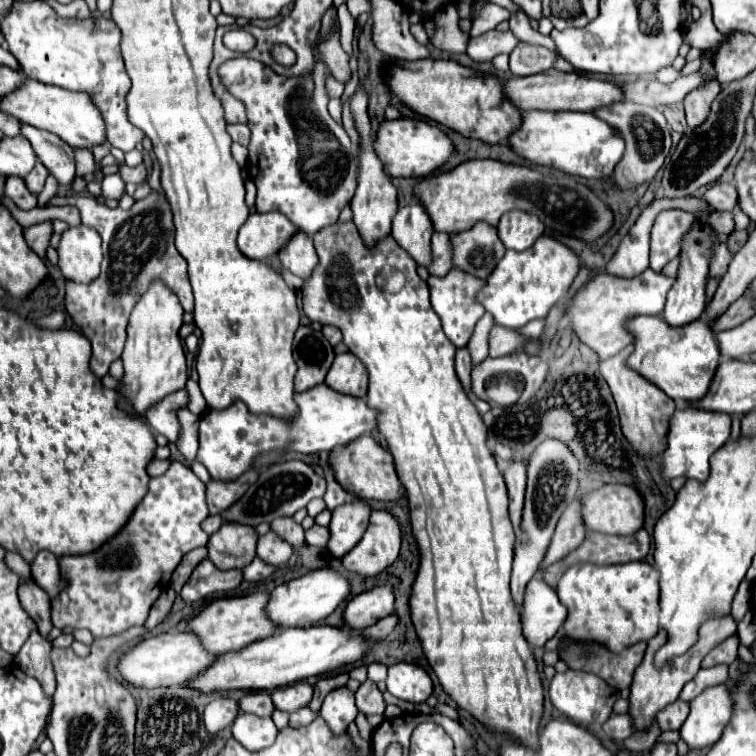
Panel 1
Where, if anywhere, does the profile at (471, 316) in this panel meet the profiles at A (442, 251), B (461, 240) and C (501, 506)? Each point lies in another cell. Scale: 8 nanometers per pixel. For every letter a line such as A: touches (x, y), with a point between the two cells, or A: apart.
A: touches (441, 275)
B: touches (469, 272)
C: touches (439, 317)

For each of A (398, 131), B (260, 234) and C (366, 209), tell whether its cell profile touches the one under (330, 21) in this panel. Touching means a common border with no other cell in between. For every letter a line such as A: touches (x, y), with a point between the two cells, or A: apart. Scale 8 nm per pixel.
A: apart
B: touches (283, 215)
C: touches (356, 175)

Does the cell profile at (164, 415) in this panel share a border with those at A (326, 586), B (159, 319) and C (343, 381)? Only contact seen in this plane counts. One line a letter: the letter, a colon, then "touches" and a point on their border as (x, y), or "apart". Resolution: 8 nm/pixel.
A: apart
B: touches (162, 399)
C: apart

